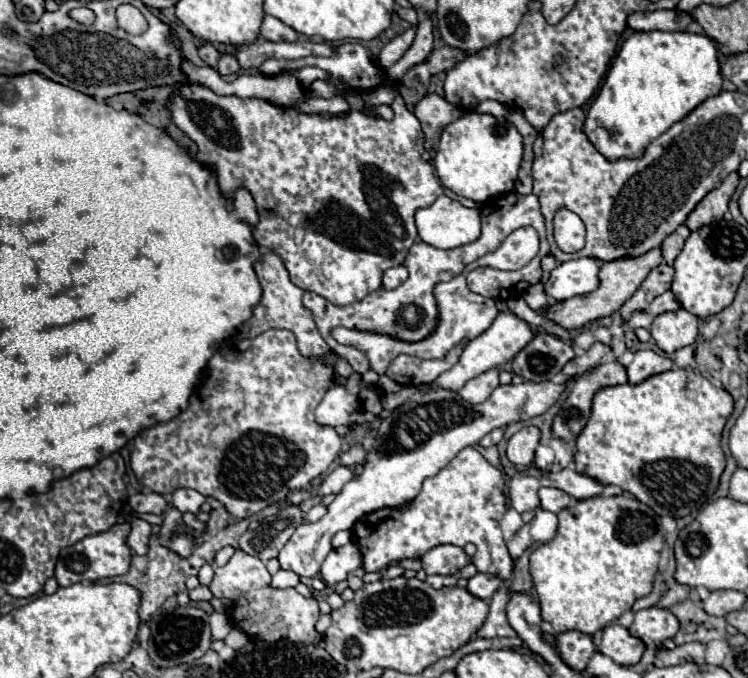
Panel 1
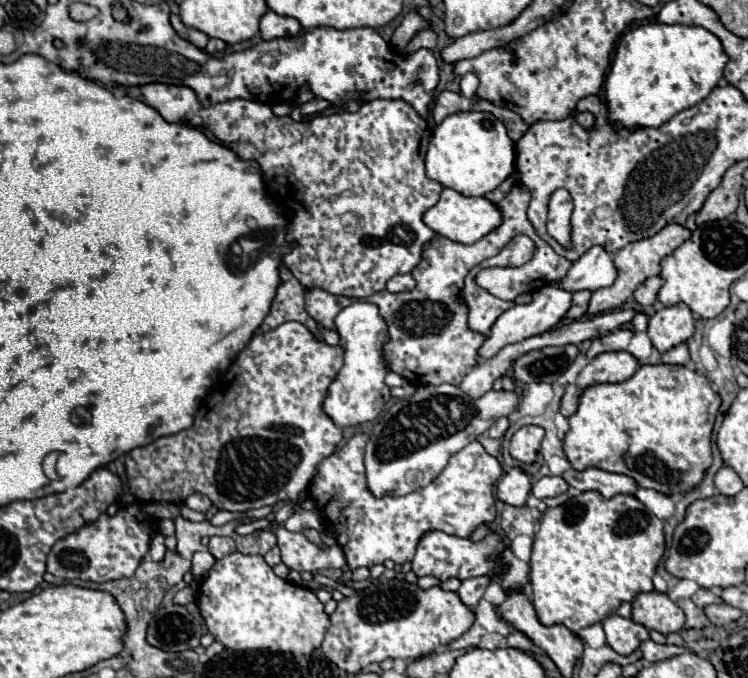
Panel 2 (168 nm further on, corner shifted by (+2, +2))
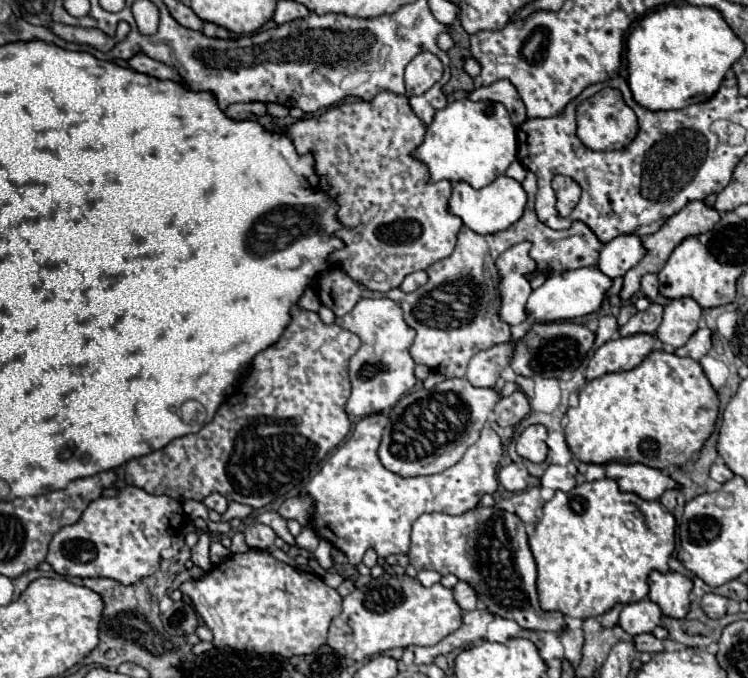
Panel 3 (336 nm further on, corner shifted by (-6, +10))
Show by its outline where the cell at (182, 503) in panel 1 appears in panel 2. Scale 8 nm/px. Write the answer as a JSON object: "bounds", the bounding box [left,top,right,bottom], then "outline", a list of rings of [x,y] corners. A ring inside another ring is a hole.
{"bounds":[185,493,213,513],"outline":[[[199,493],[187,497],[187,499],[185,499],[185,505],[191,507],[191,509],[195,509],[195,511],[201,511],[201,513],[207,513],[207,511],[213,507],[213,503],[211,503],[205,495],[199,495]]]}

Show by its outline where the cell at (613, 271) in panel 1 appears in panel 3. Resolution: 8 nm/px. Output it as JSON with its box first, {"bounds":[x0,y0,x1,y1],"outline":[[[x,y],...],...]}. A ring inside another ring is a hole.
{"bounds":[619,201,719,301],"outline":[[[691,201],[687,207],[683,207],[679,213],[675,213],[675,217],[669,217],[657,233],[647,235],[647,237],[643,239],[645,255],[643,255],[643,259],[641,259],[633,269],[629,269],[629,271],[625,273],[619,299],[621,299],[621,301],[629,301],[633,295],[637,295],[637,293],[639,293],[639,287],[641,287],[641,277],[643,277],[645,273],[659,273],[661,267],[665,265],[667,257],[671,255],[671,251],[673,251],[685,237],[705,233],[705,231],[711,229],[717,221],[719,221],[719,213],[717,213],[713,207],[707,207],[703,201]]]}

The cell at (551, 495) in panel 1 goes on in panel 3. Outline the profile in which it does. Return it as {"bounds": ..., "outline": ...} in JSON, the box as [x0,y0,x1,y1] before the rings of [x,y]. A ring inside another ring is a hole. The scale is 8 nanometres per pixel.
{"bounds":[541,463,577,491],"outline":[[[573,463],[569,465],[549,465],[545,475],[541,477],[543,487],[551,487],[555,491],[571,491],[575,487],[575,475],[577,467]]]}

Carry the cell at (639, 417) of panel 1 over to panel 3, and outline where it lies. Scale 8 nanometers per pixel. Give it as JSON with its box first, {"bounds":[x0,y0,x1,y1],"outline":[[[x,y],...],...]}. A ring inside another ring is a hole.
{"bounds":[565,351,717,471],"outline":[[[651,351],[643,363],[631,371],[607,373],[599,379],[587,381],[579,393],[579,405],[567,409],[569,421],[565,425],[565,437],[573,455],[583,463],[643,463],[661,471],[669,465],[681,467],[687,459],[701,451],[705,441],[715,431],[717,411],[717,391],[711,387],[697,361],[689,357],[677,357],[667,351]]]}

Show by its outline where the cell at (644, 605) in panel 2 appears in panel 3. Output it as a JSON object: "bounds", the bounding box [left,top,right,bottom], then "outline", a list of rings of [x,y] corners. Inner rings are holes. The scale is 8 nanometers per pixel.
{"bounds":[647,571,691,619],"outline":[[[653,571],[647,579],[649,599],[659,605],[665,617],[683,619],[689,613],[691,605],[691,579],[685,579],[681,573],[659,573]]]}

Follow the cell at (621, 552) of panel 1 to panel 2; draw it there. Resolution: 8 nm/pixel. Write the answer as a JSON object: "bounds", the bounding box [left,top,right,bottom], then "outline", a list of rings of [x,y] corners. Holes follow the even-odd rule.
{"bounds":[529,491,663,633],"outline":[[[583,491],[559,507],[549,507],[533,537],[529,561],[537,619],[543,625],[561,623],[573,633],[599,623],[637,593],[653,591],[651,579],[663,553],[663,521],[633,495],[605,499],[597,491]]]}

